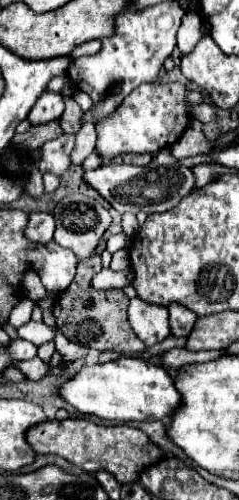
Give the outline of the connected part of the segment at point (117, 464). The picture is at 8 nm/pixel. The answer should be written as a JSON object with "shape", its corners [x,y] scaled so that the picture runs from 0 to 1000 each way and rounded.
{"shape":[[[289,836],[264,844],[197,840],[113,864],[113,884],[155,908],[238,908],[356,944],[456,940],[506,968],[582,960],[598,936],[682,920],[682,904],[615,876],[607,864],[548,852],[423,852],[372,840]]]}

